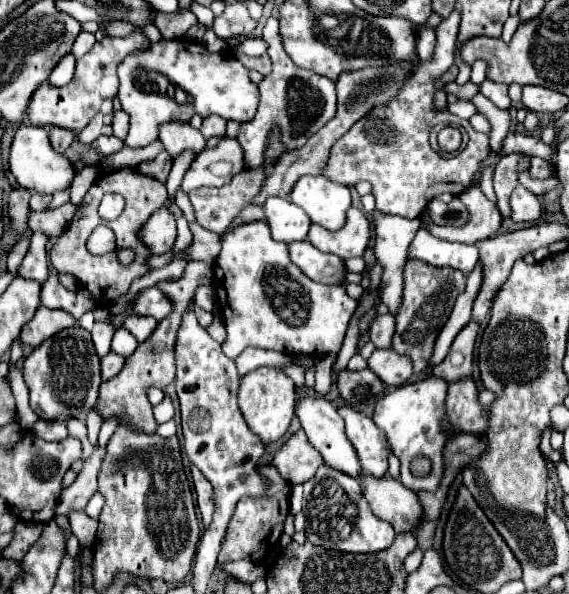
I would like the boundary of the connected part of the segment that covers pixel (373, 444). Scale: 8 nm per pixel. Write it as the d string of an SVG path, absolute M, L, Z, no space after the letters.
M341 406L339 414L345 420L347 438L353 442L363 470L375 478L383 478L387 474L391 454L385 432L381 432L371 418L355 412L351 406Z

